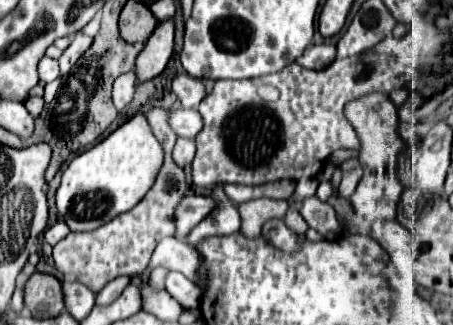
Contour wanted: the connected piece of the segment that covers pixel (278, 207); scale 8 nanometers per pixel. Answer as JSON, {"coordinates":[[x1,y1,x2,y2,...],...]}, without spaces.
{"coordinates":[[260,198,246,204,240,204,240,216,242,216,242,234,246,238,258,238,262,224,270,218,284,218,288,210,286,200,272,200,272,198]]}

